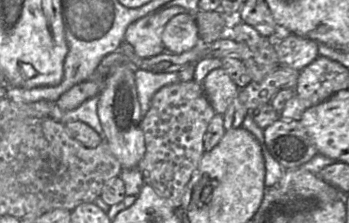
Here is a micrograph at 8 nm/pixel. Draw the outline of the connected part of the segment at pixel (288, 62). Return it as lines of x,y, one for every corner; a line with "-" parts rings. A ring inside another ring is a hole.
290,33
275,46
279,66
302,70
318,56
318,43

